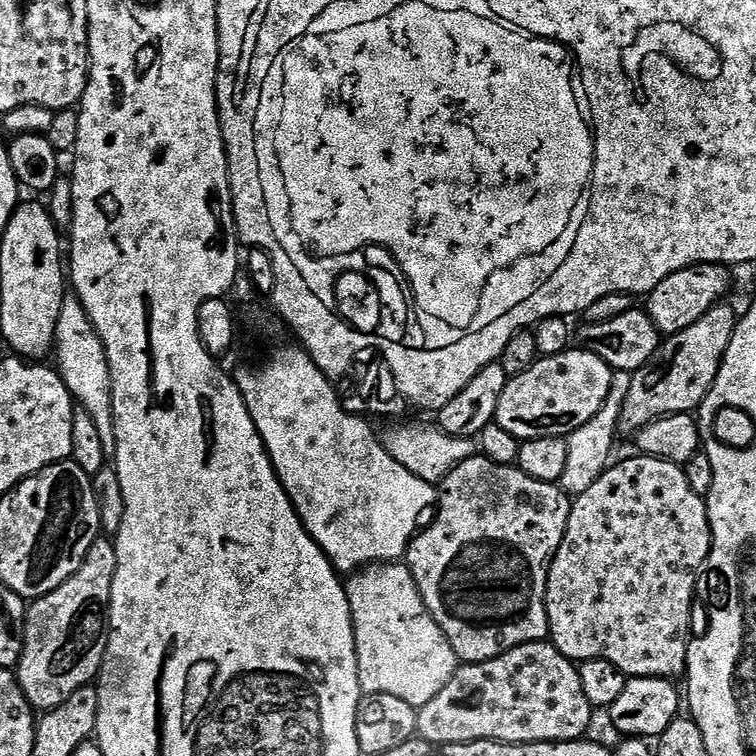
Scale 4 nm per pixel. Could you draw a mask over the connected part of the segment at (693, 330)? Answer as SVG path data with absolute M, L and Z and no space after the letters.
M728 302L715 304L694 326L667 337L646 366L632 373L630 392L622 406L619 431L635 434L650 422L679 412L695 413L718 378L730 338L736 329L738 312Z

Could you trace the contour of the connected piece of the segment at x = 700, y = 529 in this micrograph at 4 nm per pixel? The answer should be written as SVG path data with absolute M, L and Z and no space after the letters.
M632 454L629 460L624 460L621 464L613 463L585 493L572 500L572 509L566 526L566 534L562 538L562 546L556 551L556 557L552 559L552 564L548 567L546 610L548 611L551 644L565 658L573 662L585 660L614 662L614 666L618 666L618 670L622 670L629 678L637 676L683 677L688 666L690 637L693 635L692 599L696 596L696 575L699 572L701 575L711 552L712 531L708 521L708 506L705 497L694 494L694 490L690 490L690 482L686 482L686 474L681 465L671 464L668 460L659 460L643 454Z

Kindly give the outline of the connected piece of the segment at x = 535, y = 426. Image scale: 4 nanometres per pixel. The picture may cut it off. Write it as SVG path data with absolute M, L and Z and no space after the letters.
M579 346L569 347L562 354L539 357L524 373L509 379L498 402L495 423L522 442L551 436L567 438L602 410L613 375L613 368L598 354Z

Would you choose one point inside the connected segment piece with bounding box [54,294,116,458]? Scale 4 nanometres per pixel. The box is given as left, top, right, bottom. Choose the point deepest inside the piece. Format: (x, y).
(81, 360)

